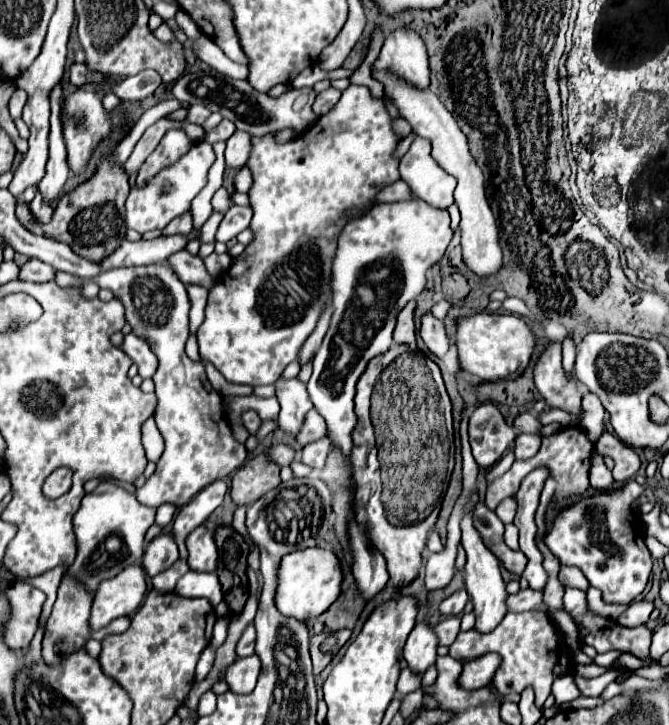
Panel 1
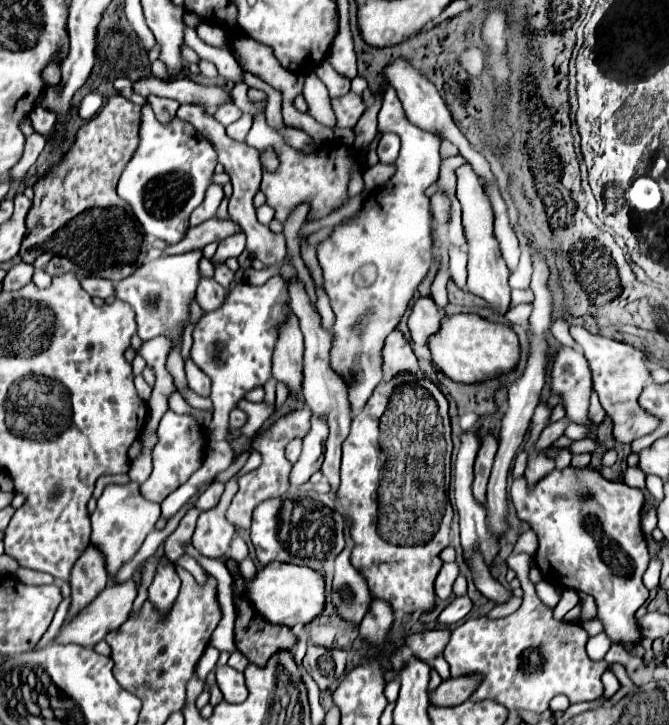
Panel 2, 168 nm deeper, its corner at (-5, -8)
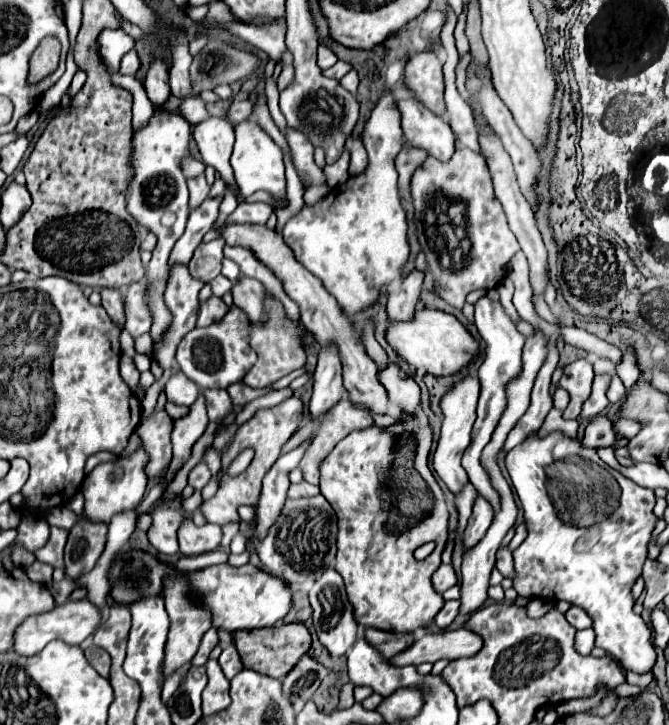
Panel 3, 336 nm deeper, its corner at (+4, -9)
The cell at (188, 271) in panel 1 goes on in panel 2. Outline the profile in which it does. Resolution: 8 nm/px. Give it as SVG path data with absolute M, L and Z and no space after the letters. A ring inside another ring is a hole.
M200 279L200 285L198 285L198 291L196 291L196 301L200 303L202 311L214 311L218 309L224 301L226 301L226 295L228 291L224 287L220 287L214 279Z

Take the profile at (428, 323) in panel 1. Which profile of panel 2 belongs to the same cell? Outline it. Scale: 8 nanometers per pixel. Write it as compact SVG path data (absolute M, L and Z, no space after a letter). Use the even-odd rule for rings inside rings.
M418 297L410 309L408 328L416 345L428 345L428 337L438 331L442 321L442 309L432 297Z

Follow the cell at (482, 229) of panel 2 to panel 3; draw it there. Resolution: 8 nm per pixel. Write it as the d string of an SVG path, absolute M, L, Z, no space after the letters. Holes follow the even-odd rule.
M487 294L475 302L475 326L485 340L485 360L479 368L479 382L481 382L481 396L477 404L477 420L475 420L475 430L471 438L471 446L463 454L463 468L471 480L471 484L491 502L495 504L495 490L487 486L487 474L483 474L483 466L479 466L479 454L483 446L489 442L501 414L503 414L503 398L505 398L505 384L519 374L521 366L521 348L525 342L525 336L515 330L515 324L511 322L509 314L501 306L499 300L491 300Z

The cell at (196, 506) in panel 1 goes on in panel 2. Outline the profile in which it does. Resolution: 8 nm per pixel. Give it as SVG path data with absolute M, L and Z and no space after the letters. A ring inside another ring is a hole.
M212 481L210 487L208 487L200 497L198 497L196 507L202 509L202 511L208 511L208 509L216 507L216 505L218 505L218 499L220 499L220 495L222 495L222 491L224 491L224 483Z

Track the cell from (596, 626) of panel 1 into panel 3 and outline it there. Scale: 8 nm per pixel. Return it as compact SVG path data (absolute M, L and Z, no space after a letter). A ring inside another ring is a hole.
M503 548L497 552L497 570L505 576L505 578L511 578L515 576L515 568L513 568L513 556L509 552L509 548Z

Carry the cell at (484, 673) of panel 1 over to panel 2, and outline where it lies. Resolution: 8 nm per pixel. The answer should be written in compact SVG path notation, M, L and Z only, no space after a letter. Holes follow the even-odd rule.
M450 677L446 681L442 681L434 691L428 691L430 695L430 703L434 703L436 707L456 707L460 703L464 703L480 685L480 677Z

